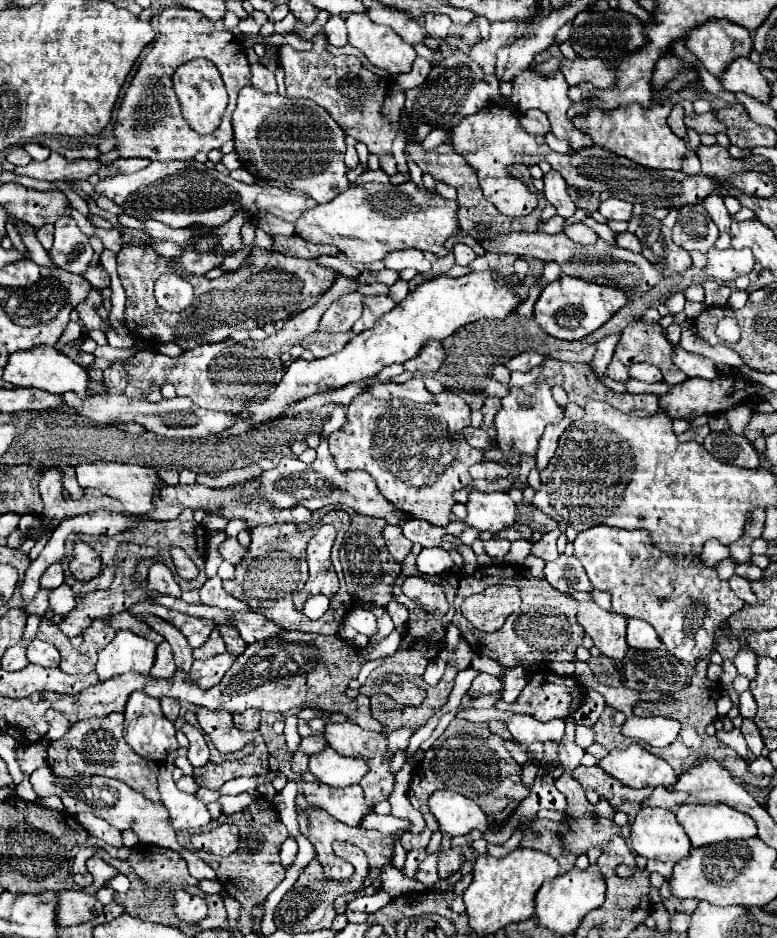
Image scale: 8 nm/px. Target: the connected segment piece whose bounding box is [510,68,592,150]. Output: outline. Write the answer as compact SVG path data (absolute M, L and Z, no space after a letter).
M530 68L530 70L522 72L520 76L512 78L512 96L510 96L510 102L512 102L520 112L526 112L526 110L530 110L530 108L542 110L542 112L550 118L550 122L552 122L552 134L554 134L556 138L566 138L566 140L570 142L572 150L578 150L578 148L582 148L582 146L590 146L590 144L592 144L592 138L590 138L588 134L582 134L582 132L568 120L566 112L568 112L568 108L572 106L572 102L568 100L566 90L568 90L568 84L566 84L562 72L556 72L554 76L540 76L536 70Z

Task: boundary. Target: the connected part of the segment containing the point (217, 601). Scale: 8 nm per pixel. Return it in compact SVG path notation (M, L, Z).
M220 576L208 578L208 580L204 582L204 586L200 588L200 600L202 600L204 604L212 604L212 606L218 606L218 608L250 610L249 606L245 602L240 602L240 600L236 600L236 598L232 598L230 594L226 594L226 592L224 592Z

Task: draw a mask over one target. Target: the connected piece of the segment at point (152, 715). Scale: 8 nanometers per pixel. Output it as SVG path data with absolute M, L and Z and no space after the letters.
M134 692L134 694L130 694L130 698L126 702L126 712L124 714L126 714L124 738L126 738L126 742L130 742L130 746L136 754L140 754L144 758L150 758L150 760L156 760L156 762L162 762L170 750L178 748L176 728L162 714L158 698L152 698L152 696L142 694L142 692Z

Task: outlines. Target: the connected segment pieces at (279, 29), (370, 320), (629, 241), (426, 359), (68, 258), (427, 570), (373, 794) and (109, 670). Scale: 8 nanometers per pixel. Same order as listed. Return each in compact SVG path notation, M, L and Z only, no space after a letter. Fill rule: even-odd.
M289 12L288 15L281 21L274 24L274 33L285 35L294 30L296 18Z
M368 296L364 300L364 314L360 316L360 320L352 326L354 334L360 334L364 330L368 330L370 326L374 326L378 322L378 318L386 312L390 312L394 308L394 300L390 296Z
M630 232L618 234L618 236L616 236L616 244L622 246L622 248L628 248L628 250L632 250L632 252L640 252L640 240L638 240L634 234L630 234Z
M426 342L426 346L422 346L422 350L418 352L418 358L412 358L410 362L404 362L404 370L408 372L432 372L438 370L440 364L444 362L444 348L440 342Z
M72 216L58 218L54 226L54 246L50 250L52 262L72 274L84 274L88 262L94 256L88 236L80 232Z
M424 548L416 558L416 566L422 574L438 576L450 572L454 568L454 560L450 552L444 548Z
M314 706L312 710L318 710L322 714L322 718L326 720L326 728L324 728L324 736L328 740L328 744L338 750L340 754L344 756L356 756L356 758L362 758L368 762L370 770L368 774L362 778L360 786L364 788L364 794L366 794L366 802L368 804L378 804L382 800L386 800L392 792L392 784L396 780L396 776L390 772L390 756L388 756L388 744L386 744L386 734L382 732L370 732L370 730L364 730L360 728L358 724L354 724L350 718L344 718L344 722L334 722L330 720L330 716L334 712L328 712L328 710L322 710L318 706Z
M118 630L116 638L106 646L106 650L100 650L98 654L98 664L96 664L96 674L100 676L100 682L124 674L124 672L140 672L148 674L156 658L156 644L150 642L148 638L142 638L138 634L130 634L130 630Z

